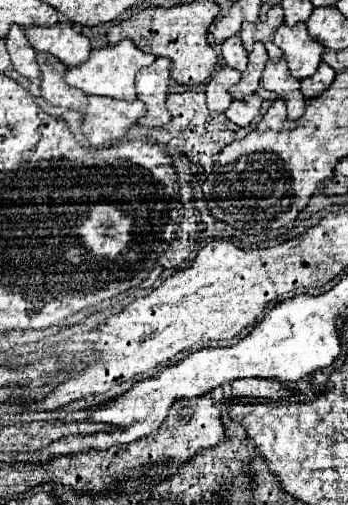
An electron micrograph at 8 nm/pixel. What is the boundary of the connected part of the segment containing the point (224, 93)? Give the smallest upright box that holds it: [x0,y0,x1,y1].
[205,66,241,112]

